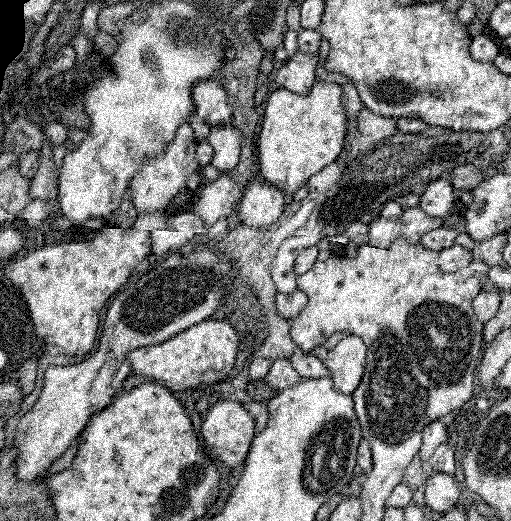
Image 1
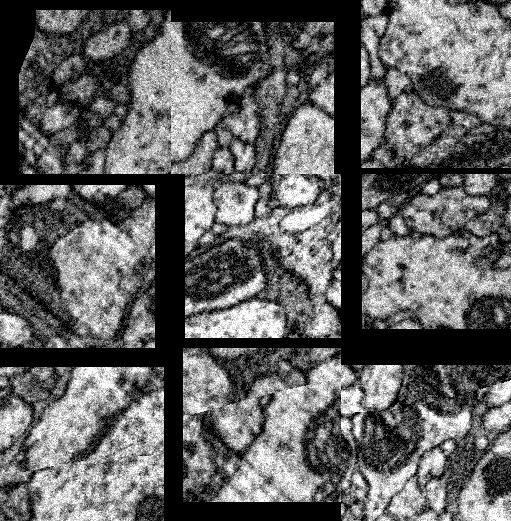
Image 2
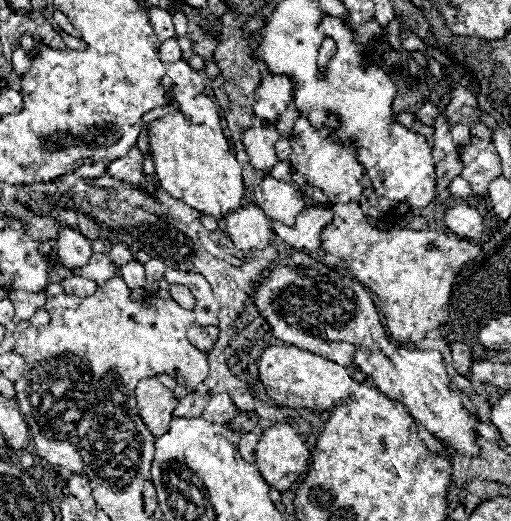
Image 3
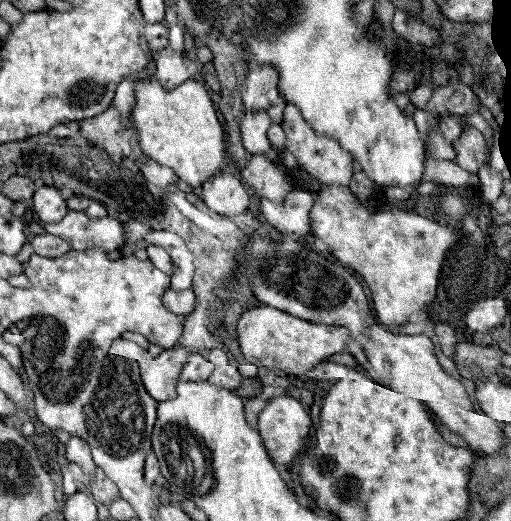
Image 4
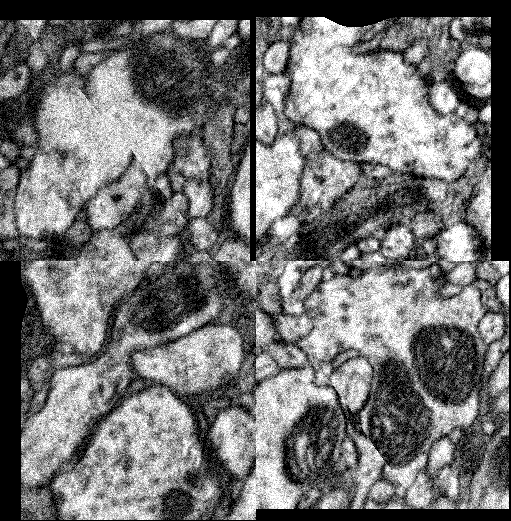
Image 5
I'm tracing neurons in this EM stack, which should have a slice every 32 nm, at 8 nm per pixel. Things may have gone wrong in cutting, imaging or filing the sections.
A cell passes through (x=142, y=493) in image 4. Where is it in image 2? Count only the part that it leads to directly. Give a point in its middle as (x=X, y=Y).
(x=478, y=323)

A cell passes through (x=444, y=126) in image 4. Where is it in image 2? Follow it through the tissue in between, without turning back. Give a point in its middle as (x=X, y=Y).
(x=75, y=153)

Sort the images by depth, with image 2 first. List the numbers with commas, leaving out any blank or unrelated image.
2, 5, 4, 1, 3

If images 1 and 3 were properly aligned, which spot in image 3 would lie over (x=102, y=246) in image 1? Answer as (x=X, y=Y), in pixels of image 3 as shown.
(x=369, y=236)

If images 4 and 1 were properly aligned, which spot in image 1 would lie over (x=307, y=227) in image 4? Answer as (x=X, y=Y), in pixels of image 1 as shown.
(x=154, y=246)

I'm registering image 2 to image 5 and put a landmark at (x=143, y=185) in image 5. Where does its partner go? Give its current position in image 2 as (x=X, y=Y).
(x=208, y=166)

